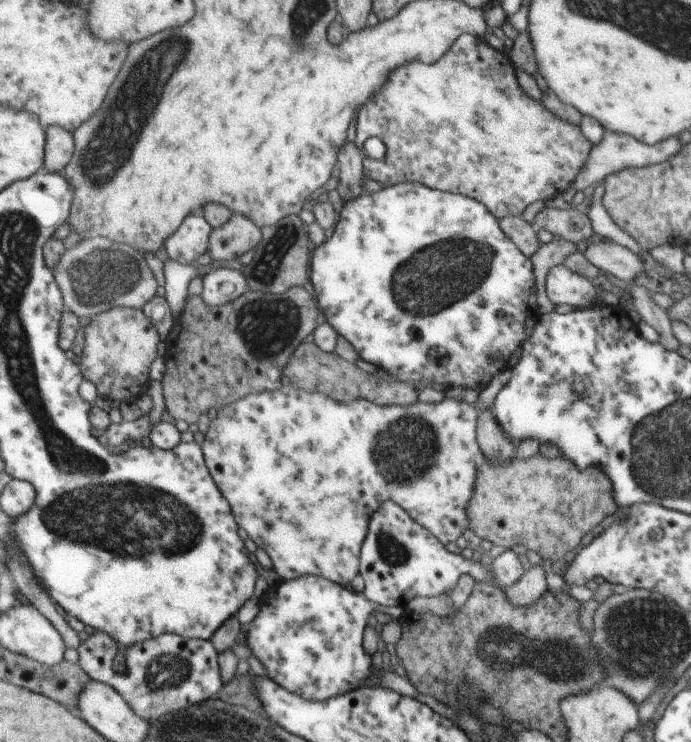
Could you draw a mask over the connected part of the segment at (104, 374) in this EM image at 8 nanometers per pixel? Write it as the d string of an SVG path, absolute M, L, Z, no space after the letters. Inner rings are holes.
M114 307L91 317L91 322L85 326L85 342L79 364L85 379L95 385L99 396L103 399L134 403L148 390L149 368L157 357L157 343L163 341L162 337L159 338L158 332L141 309Z

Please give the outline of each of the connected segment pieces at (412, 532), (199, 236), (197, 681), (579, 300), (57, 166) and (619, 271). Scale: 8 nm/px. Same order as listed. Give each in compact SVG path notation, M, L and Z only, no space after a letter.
M390 501L382 503L369 520L368 533L359 551L359 573L364 579L361 594L383 607L405 607L416 598L441 596L456 587L461 575L468 575L475 582L494 584L488 566L447 552L435 536Z
M201 212L185 216L177 230L165 238L162 246L172 260L189 265L206 252L211 228Z
M94 630L77 651L80 666L93 681L109 684L115 688L141 717L149 721L161 719L168 713L203 703L219 692L221 682L219 682L217 652L209 641L185 640L172 633L161 634L157 639L150 639L136 645L125 657L120 658L119 644L108 633Z
M562 264L549 268L544 279L544 292L553 305L567 304L573 309L589 306L595 298L591 282Z
M58 125L48 128L45 167L53 173L63 173L76 150L73 132Z
M607 239L600 242L589 241L583 254L598 270L603 270L605 274L611 274L625 283L633 281L645 269L631 250Z

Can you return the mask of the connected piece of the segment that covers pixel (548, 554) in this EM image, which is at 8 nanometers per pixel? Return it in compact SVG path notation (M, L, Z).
M535 454L531 458L515 456L506 463L492 463L483 459L477 467L477 492L472 492L473 500L469 500L468 529L481 540L487 540L494 546L511 549L521 544L538 553L541 559L549 560L554 565L560 564L563 554L575 546L579 546L581 538L591 532L603 518L607 518L615 510L612 482L607 473L597 465L589 468L575 468L577 464L557 456L545 458Z

